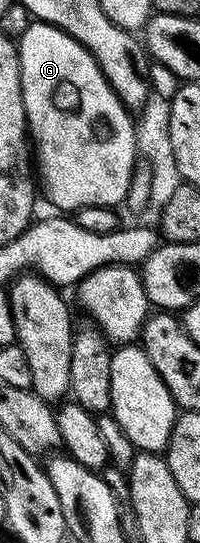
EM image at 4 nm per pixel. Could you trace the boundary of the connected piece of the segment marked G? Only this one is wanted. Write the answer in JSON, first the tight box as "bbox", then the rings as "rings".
{"bbox":[17,23,137,211],"rings":[[[31,23],[18,38],[17,48],[23,106],[42,192],[43,189],[47,192],[48,199],[59,211],[115,207],[118,201],[126,202],[131,176],[137,169],[137,125],[134,120],[131,122],[132,114],[115,94],[93,54],[69,34],[44,23]]]}

